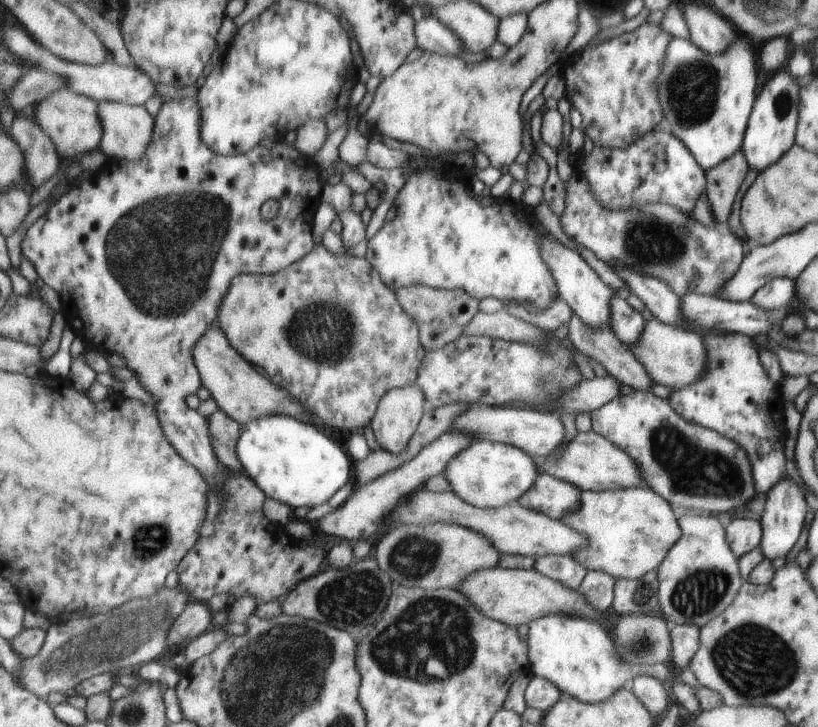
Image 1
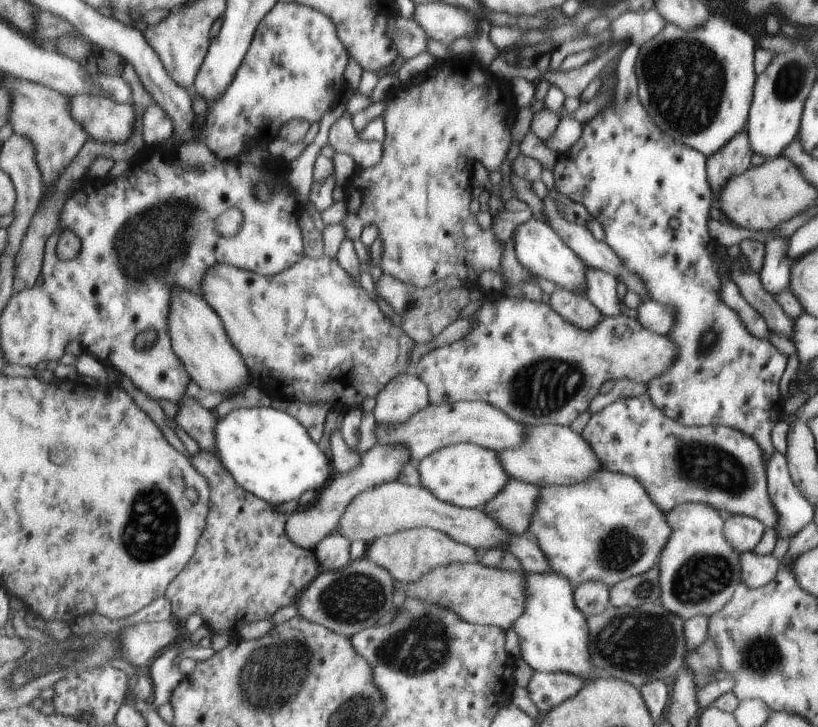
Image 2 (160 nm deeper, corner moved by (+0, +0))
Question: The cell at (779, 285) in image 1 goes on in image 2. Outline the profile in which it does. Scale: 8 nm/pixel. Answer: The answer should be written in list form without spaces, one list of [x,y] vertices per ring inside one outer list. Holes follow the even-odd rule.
[[[770,238],[765,244],[763,267],[759,272],[762,286],[772,295],[789,288],[791,266],[789,238]]]

